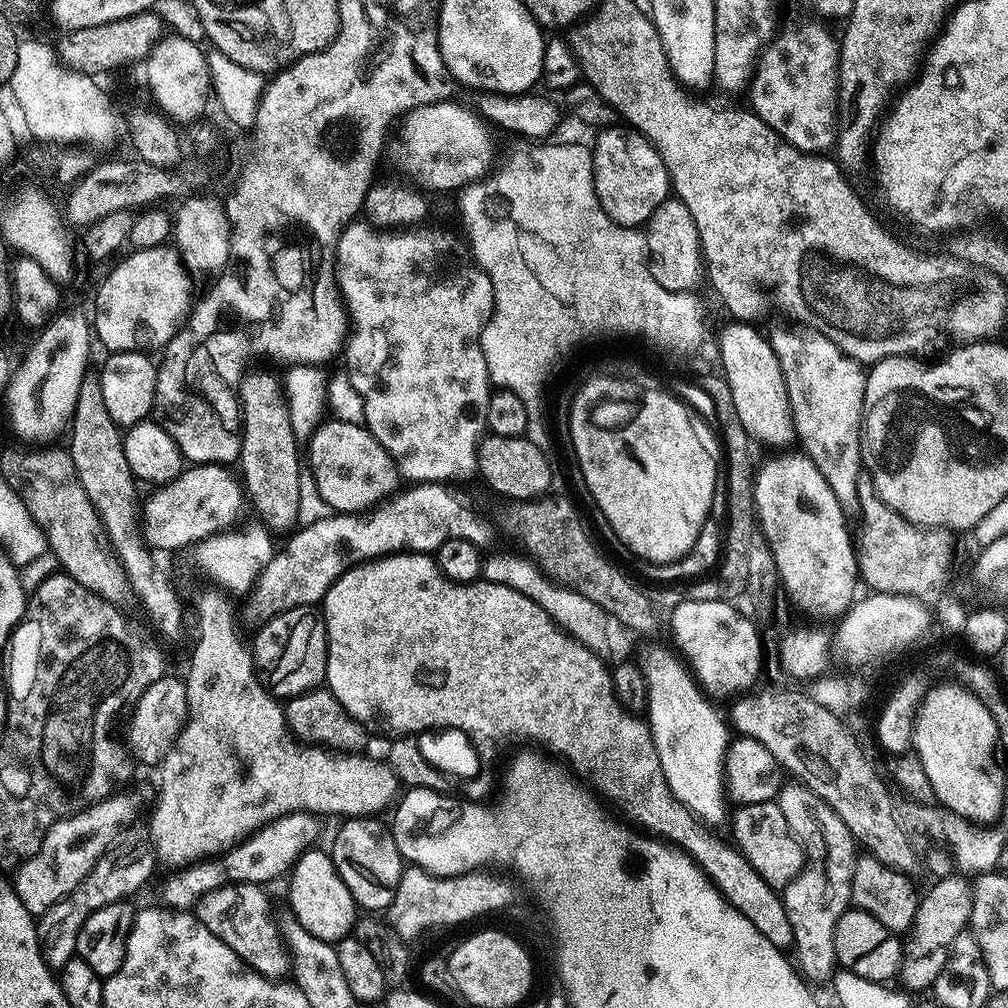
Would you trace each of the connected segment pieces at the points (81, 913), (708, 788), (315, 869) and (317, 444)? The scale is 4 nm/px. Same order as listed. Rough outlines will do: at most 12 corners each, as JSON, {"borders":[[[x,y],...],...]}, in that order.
{"borders":[[[147,843],[110,846],[39,916],[49,968],[76,955],[86,918],[134,895],[158,865]],[[678,659],[643,665],[666,782],[697,820],[730,816],[730,728]],[[305,850],[287,880],[295,923],[339,942],[358,905],[327,851]],[[325,419],[306,468],[336,514],[371,509],[402,480],[364,424]]]}

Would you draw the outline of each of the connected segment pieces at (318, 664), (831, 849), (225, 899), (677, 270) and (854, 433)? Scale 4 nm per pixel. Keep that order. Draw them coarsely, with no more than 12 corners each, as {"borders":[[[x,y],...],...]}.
{"borders":[[[308,612],[275,613],[251,641],[256,670],[277,698],[325,683],[328,635],[304,640],[284,664],[284,684],[272,680],[296,624]],[[805,784],[778,803],[806,853],[782,889],[809,985],[838,972],[834,934],[852,904],[858,845]],[[227,884],[194,913],[254,971],[292,967],[259,884]],[[669,198],[646,225],[654,282],[692,292],[705,275],[698,226]],[[776,328],[799,447],[856,508],[865,369]]]}

